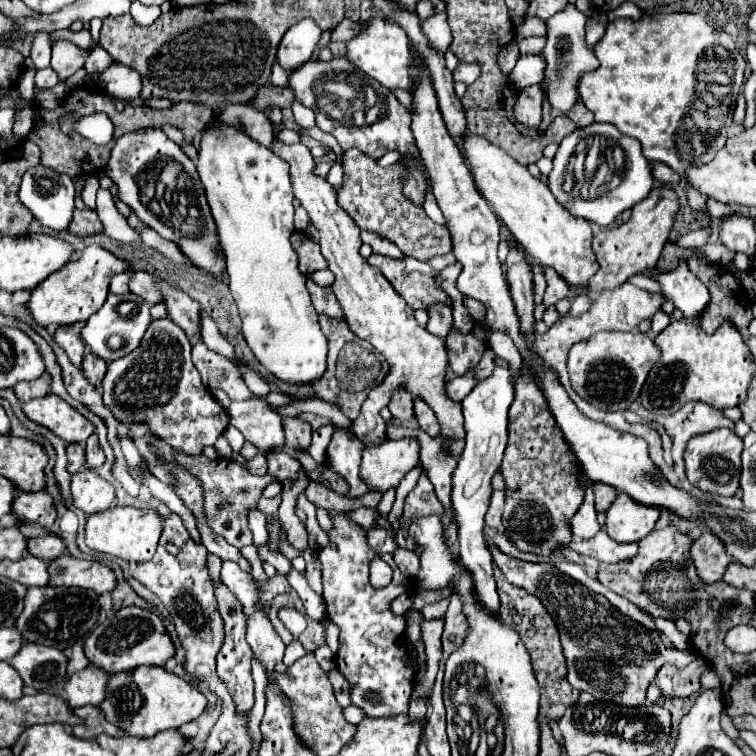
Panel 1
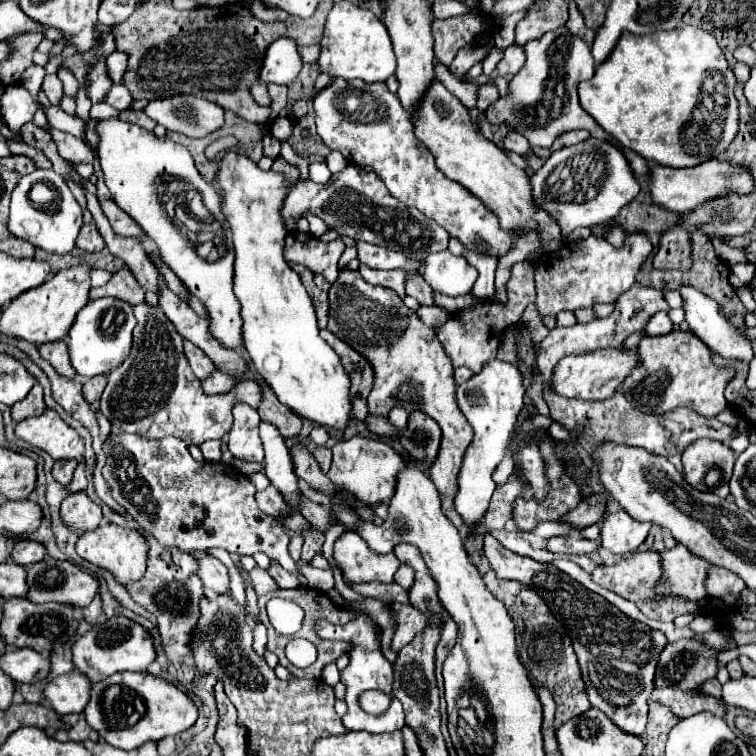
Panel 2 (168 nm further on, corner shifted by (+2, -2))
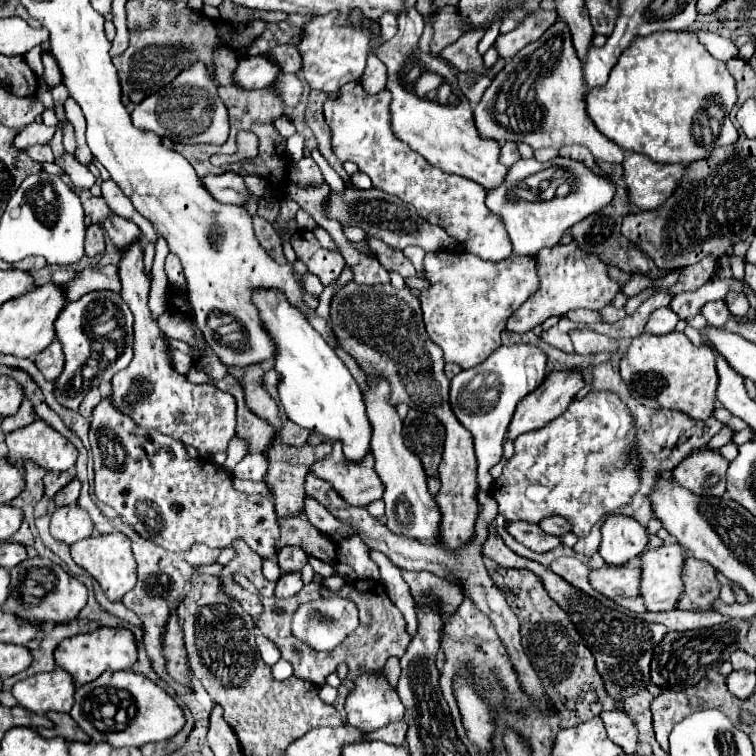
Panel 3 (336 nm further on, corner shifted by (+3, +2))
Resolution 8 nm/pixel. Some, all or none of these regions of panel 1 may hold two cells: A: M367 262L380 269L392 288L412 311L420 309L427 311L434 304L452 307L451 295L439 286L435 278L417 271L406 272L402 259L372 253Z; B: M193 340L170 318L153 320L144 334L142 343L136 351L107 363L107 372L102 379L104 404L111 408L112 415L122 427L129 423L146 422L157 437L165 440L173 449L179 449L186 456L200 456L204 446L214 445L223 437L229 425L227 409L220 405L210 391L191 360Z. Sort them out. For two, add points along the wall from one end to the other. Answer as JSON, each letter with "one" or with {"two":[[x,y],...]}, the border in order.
{"A":"one","B":"one"}

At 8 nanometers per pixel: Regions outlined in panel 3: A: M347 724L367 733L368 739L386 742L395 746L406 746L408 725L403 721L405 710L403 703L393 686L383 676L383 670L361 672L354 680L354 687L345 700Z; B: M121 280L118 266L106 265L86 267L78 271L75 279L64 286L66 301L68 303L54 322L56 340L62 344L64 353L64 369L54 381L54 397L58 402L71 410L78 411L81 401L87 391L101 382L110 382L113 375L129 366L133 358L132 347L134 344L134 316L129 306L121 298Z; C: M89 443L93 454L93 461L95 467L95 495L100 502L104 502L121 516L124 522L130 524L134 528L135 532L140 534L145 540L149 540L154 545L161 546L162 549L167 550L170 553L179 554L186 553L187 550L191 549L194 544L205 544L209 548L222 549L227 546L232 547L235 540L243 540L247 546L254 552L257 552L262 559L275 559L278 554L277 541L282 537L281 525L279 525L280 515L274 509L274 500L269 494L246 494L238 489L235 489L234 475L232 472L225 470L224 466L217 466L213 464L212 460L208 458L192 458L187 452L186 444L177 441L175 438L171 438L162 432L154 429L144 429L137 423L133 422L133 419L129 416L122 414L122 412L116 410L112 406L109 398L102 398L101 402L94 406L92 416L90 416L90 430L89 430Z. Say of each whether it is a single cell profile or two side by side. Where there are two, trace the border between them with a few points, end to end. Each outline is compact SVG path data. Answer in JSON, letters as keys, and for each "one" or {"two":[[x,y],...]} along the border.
{"A":{"two":[[402,720],[393,721],[367,734]]},"B":{"two":[[119,293],[100,289],[88,291],[80,297],[68,301]]},"C":"one"}

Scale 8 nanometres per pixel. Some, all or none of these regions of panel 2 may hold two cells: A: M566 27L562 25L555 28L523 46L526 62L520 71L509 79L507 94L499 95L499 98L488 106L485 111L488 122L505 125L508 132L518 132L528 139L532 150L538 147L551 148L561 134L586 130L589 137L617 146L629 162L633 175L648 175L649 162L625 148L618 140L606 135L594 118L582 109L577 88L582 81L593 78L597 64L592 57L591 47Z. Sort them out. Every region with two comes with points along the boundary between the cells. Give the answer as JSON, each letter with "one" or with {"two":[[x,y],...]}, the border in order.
{"A":"one"}

